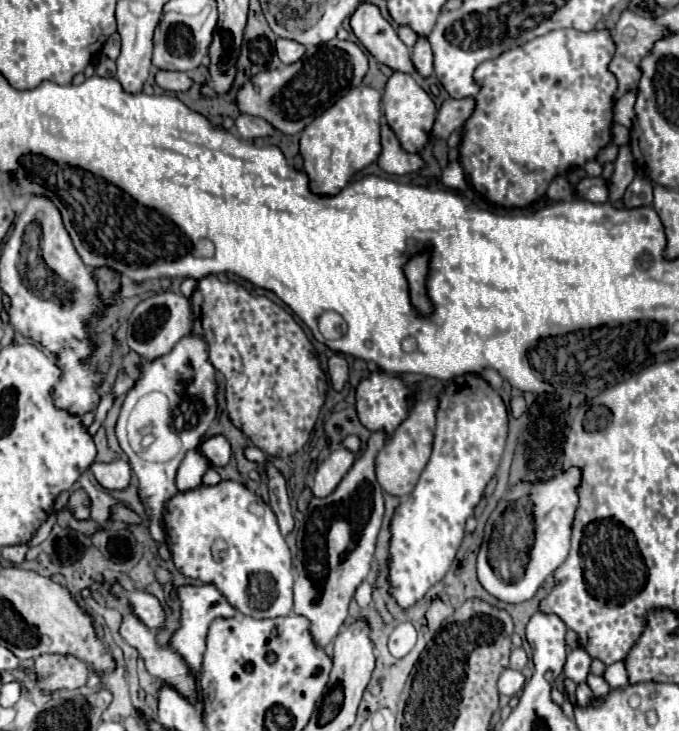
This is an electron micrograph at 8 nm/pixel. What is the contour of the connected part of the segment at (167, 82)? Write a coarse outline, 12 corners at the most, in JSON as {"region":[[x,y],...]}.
{"region":[[157,70],[155,82],[163,90],[187,92],[193,80],[183,72]]}

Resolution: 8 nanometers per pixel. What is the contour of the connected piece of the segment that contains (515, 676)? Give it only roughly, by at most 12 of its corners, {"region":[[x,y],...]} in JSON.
{"region":[[507,668],[497,688],[515,696],[525,686],[525,674]]}

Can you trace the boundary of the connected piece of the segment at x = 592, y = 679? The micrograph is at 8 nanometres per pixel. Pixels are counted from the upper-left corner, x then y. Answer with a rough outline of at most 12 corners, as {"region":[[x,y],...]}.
{"region":[[589,673],[586,681],[595,696],[611,690],[603,676]]}

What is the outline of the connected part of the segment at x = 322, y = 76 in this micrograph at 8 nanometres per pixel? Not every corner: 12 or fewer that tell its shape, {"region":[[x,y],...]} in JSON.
{"region":[[349,40],[259,72],[241,114],[293,136],[367,74]]}

